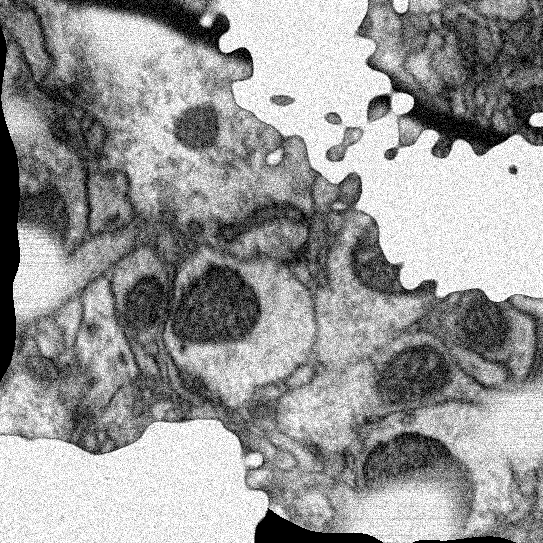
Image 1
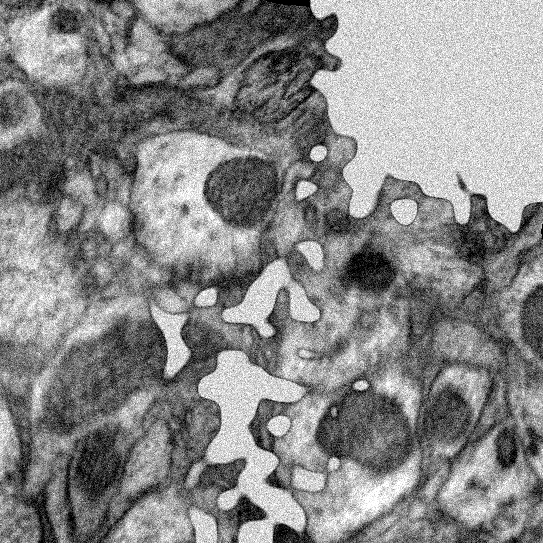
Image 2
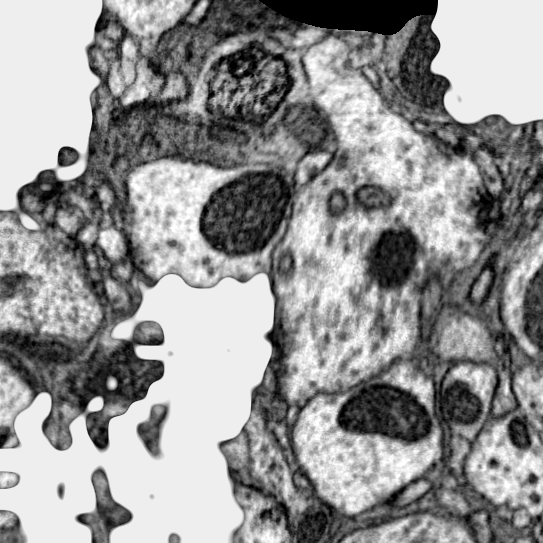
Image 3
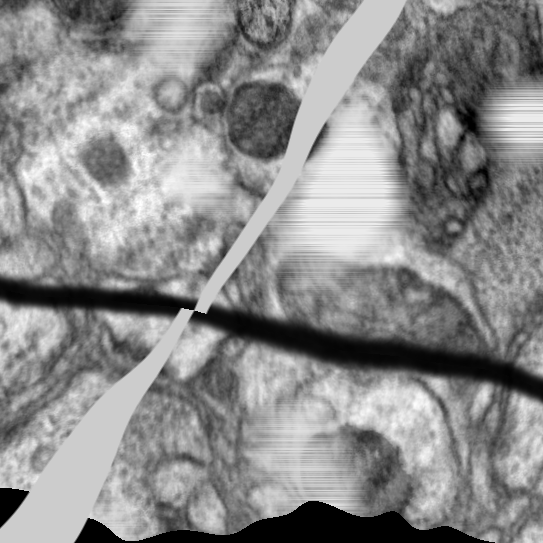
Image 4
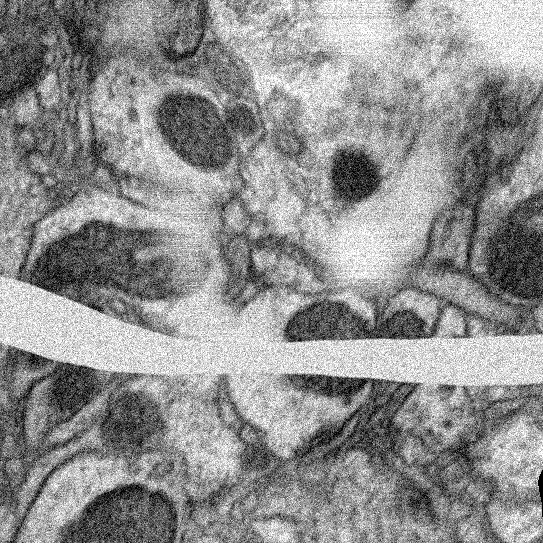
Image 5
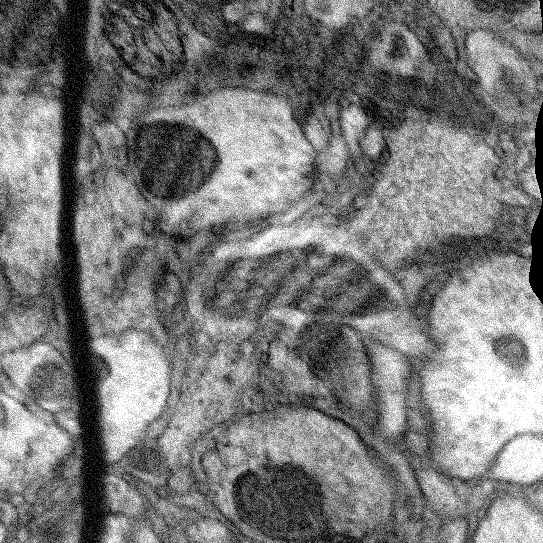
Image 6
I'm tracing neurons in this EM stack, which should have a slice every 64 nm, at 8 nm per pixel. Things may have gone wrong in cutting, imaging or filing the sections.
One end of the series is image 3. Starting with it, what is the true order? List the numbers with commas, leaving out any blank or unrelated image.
3, 2, 6, 4, 5, 1

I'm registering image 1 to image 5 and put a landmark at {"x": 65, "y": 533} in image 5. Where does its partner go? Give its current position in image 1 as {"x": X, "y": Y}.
{"x": 463, "y": 472}

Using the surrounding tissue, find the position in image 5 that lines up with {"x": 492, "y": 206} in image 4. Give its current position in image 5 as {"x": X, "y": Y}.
{"x": 14, "y": 158}

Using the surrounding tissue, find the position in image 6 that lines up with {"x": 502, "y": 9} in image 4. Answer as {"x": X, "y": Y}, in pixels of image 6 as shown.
{"x": 395, "y": 7}

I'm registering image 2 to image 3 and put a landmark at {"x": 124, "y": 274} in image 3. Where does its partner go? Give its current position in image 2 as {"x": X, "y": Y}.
{"x": 123, "y": 254}

